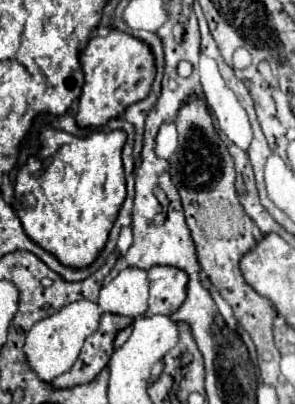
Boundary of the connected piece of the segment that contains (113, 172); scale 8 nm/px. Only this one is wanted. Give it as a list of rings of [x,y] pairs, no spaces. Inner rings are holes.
[[[42,126],[38,142],[38,154],[30,156],[16,176],[16,214],[24,232],[44,250],[54,254],[64,266],[86,268],[104,248],[108,232],[126,198],[126,178],[122,168],[126,132],[94,130],[80,138],[52,126]],[[28,194],[38,198],[38,204],[32,210],[22,206]]]

